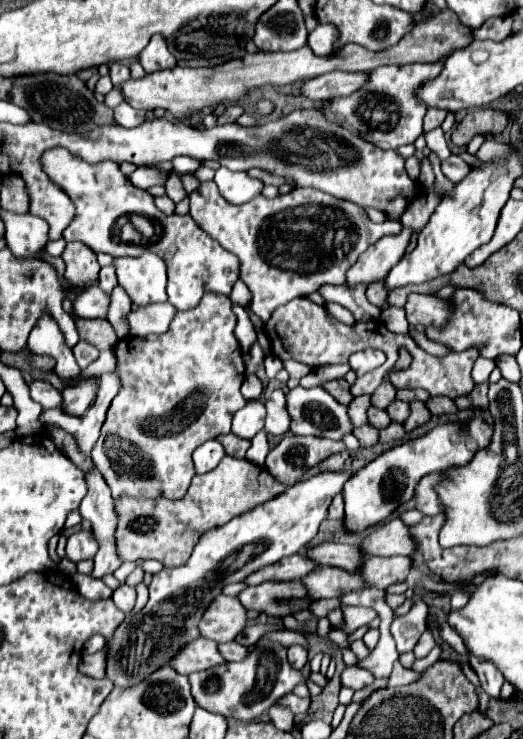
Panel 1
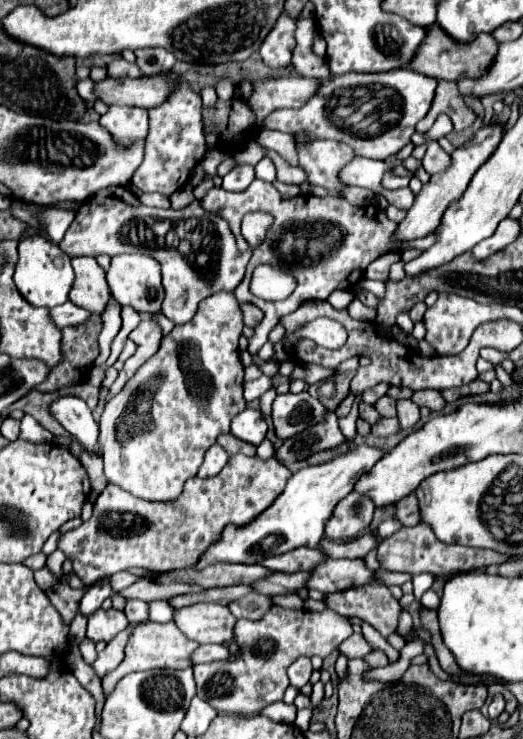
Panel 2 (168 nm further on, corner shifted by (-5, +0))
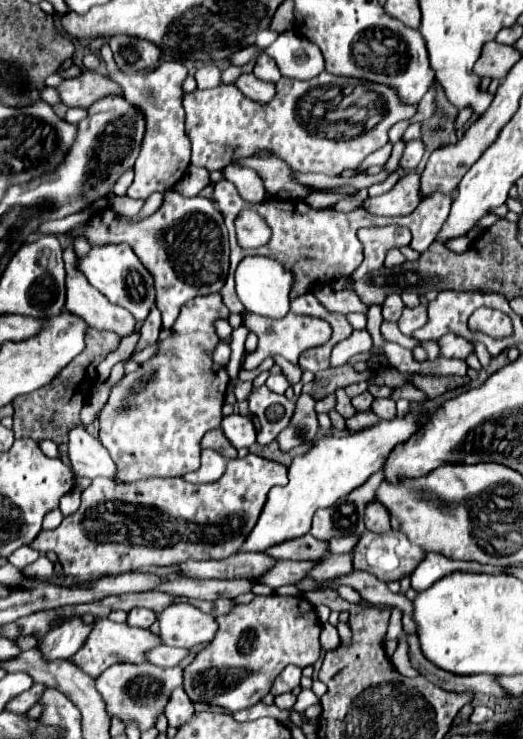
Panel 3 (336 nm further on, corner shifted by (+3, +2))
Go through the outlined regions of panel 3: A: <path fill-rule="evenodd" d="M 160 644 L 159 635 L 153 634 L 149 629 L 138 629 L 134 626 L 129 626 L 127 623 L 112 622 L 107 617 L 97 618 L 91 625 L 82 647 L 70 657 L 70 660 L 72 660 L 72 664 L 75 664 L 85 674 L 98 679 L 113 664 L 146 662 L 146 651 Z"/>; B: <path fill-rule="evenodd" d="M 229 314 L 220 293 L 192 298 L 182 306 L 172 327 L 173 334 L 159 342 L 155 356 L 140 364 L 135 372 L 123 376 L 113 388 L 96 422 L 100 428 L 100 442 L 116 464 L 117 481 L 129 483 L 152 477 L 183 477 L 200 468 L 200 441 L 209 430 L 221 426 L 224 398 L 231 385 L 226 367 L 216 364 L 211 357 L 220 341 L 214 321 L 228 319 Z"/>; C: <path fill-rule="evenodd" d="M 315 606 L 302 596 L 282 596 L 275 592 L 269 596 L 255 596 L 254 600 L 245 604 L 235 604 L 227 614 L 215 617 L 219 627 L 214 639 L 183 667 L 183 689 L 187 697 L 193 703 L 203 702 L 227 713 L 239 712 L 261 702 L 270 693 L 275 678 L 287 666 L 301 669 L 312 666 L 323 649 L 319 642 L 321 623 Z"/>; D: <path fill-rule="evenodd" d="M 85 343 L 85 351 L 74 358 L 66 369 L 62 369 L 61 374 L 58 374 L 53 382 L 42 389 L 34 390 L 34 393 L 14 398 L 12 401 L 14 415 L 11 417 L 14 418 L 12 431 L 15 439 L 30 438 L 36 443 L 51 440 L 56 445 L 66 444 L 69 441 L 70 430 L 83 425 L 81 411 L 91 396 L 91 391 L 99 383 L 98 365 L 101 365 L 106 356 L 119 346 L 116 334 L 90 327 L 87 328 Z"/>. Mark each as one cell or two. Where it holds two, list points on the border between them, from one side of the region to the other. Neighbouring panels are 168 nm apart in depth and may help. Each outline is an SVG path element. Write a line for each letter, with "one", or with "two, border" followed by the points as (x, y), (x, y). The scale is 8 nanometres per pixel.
A: one
B: one
C: one
D: one

